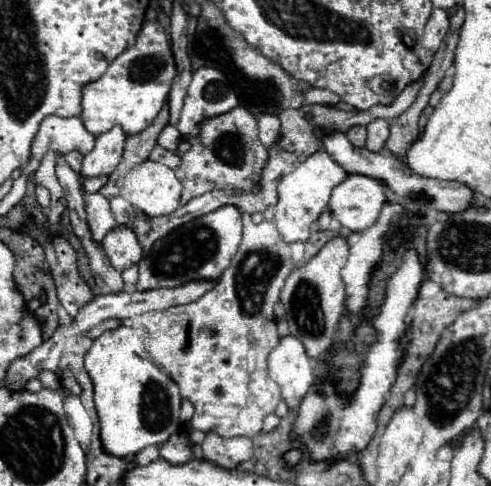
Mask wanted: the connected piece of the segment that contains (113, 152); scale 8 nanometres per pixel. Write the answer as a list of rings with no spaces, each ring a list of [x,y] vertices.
[[[114,126],[110,132],[104,132],[96,138],[96,146],[84,156],[82,162],[82,176],[102,176],[110,174],[118,162],[122,160],[122,148],[126,142],[126,132],[122,128]]]

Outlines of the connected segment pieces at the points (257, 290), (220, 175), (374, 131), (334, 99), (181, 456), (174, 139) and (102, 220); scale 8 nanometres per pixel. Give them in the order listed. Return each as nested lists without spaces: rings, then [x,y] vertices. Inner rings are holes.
[[[248,220],[244,222],[244,238],[238,252],[232,256],[230,266],[222,272],[220,282],[210,292],[196,302],[172,306],[160,312],[146,312],[132,320],[130,326],[144,338],[146,356],[160,366],[178,384],[180,394],[194,404],[194,416],[190,420],[192,428],[214,432],[222,438],[254,438],[262,430],[264,416],[276,410],[282,394],[278,384],[274,384],[268,374],[266,356],[280,340],[272,308],[278,302],[280,288],[284,286],[284,280],[292,268],[292,248],[282,240],[282,236],[278,236],[276,224],[270,220],[260,224]]]
[[[238,106],[222,116],[212,116],[202,120],[198,128],[200,132],[196,136],[184,138],[186,142],[190,142],[190,148],[188,152],[182,154],[182,164],[174,170],[184,188],[182,204],[216,188],[254,192],[258,188],[260,172],[268,160],[268,152],[258,140],[258,126],[254,114]]]
[[[378,118],[378,120],[372,120],[368,126],[368,140],[366,140],[366,148],[370,152],[382,152],[384,148],[384,142],[388,140],[390,136],[390,126],[386,120]]]
[[[310,88],[306,92],[306,102],[308,104],[328,104],[328,106],[336,106],[340,102],[338,94],[330,92],[330,90],[322,90],[322,88]]]
[[[164,444],[164,446],[160,446],[160,456],[164,460],[168,460],[170,464],[184,464],[192,458],[192,452],[188,448],[182,448],[182,446]]]
[[[166,124],[164,130],[162,130],[160,136],[158,136],[158,144],[160,144],[162,148],[178,148],[180,142],[182,142],[182,136],[180,136],[178,128],[172,126],[172,124]]]
[[[92,192],[84,196],[86,200],[86,216],[88,216],[88,226],[92,230],[92,238],[96,242],[102,242],[106,232],[116,226],[116,220],[110,212],[108,198],[104,198],[100,192]]]

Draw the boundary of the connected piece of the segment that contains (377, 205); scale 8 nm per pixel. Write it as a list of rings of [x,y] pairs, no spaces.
[[[350,174],[332,192],[330,210],[340,224],[352,232],[370,228],[380,216],[382,204],[388,202],[386,186],[362,174]]]

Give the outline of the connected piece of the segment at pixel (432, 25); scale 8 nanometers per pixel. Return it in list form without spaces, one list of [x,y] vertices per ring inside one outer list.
[[[434,8],[422,36],[422,46],[428,50],[438,50],[440,44],[444,42],[444,36],[448,32],[448,12],[442,8]]]

